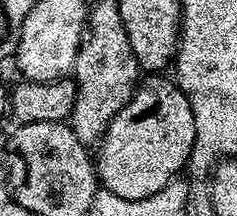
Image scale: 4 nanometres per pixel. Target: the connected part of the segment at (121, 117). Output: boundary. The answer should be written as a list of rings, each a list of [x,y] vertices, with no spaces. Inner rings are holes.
[[[147,76],[136,85],[135,95],[117,112],[97,146],[102,189],[125,200],[141,200],[161,192],[186,167],[191,156],[195,143],[193,108],[189,108],[189,100],[178,85],[170,77],[163,77],[167,76]]]

